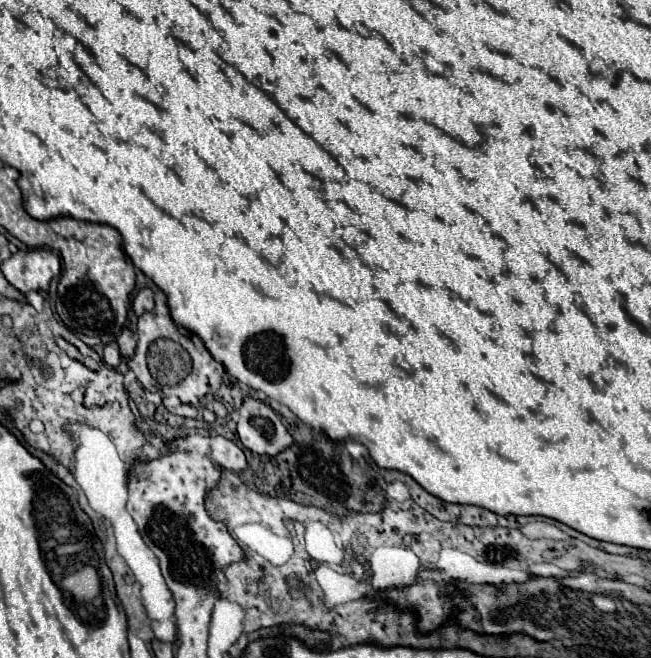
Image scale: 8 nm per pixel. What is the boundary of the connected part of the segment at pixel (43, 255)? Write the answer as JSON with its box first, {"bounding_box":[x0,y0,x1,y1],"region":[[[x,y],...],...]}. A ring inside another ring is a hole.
{"bounding_box":[1,248,61,294],"region":[[[29,248],[11,254],[1,264],[1,272],[23,294],[47,290],[51,280],[61,272],[61,260],[49,248]]]}

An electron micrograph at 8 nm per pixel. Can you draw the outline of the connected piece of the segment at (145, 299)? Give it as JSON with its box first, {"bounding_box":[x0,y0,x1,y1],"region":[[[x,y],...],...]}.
{"bounding_box":[133,288,155,316],"region":[[[149,288],[139,290],[137,296],[133,298],[133,312],[135,312],[137,316],[141,316],[143,312],[151,312],[153,306],[155,306],[155,304],[153,304],[153,292],[151,292]]]}

